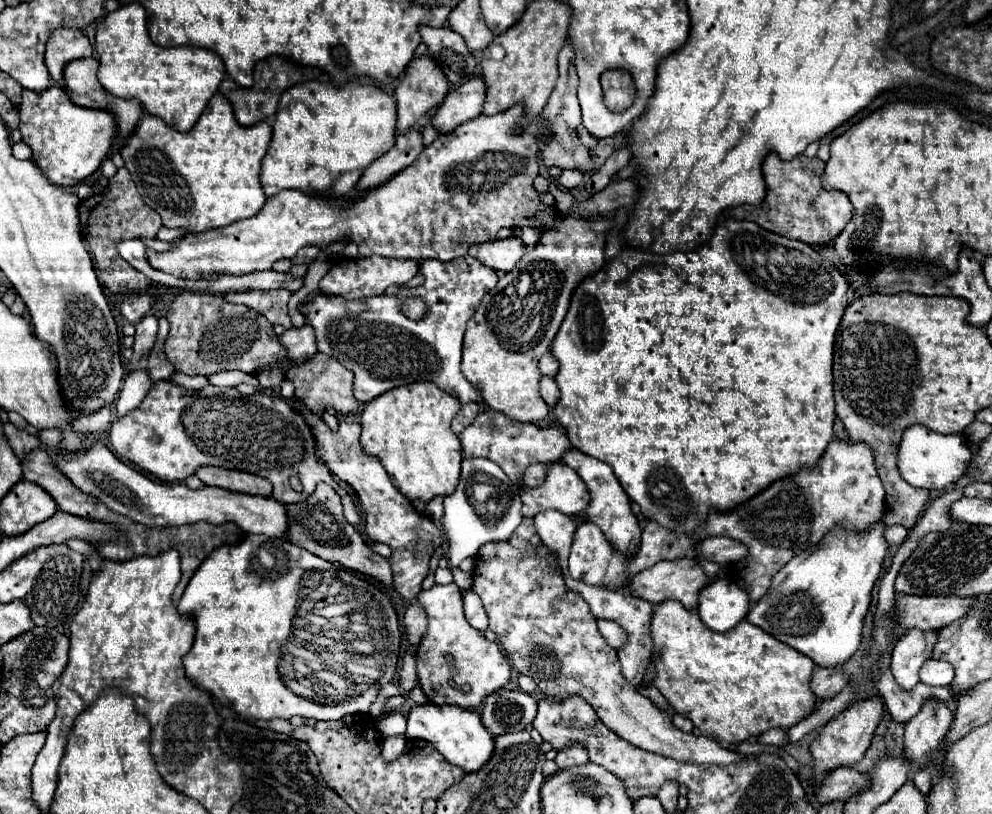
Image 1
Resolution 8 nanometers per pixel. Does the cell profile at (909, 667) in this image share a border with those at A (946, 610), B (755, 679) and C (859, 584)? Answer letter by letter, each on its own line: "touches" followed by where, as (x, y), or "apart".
A: touches (923, 629)
B: apart
C: apart

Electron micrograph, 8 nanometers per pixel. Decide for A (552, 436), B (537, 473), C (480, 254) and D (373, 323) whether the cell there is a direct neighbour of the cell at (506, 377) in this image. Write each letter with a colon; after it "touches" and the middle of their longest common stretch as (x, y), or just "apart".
A: touches (510, 417)
B: apart
C: touches (518, 261)
D: touches (462, 343)

